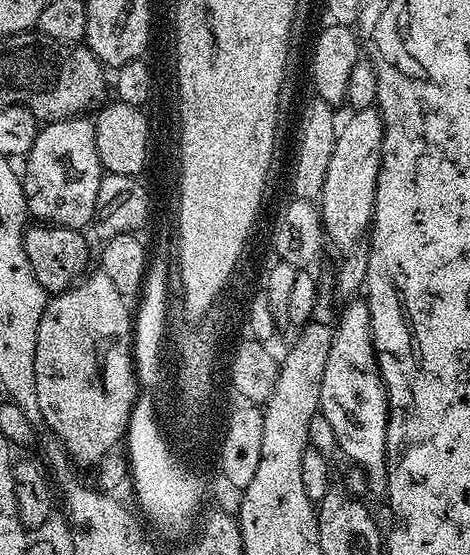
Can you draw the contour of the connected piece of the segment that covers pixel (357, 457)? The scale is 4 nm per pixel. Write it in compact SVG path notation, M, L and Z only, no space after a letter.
M351 298L341 308L337 323L334 325L333 342L329 346L329 359L325 361L325 374L321 377L321 398L319 411L333 426L333 434L337 434L339 452L347 455L357 467L367 482L367 492L370 495L387 495L387 418L389 405L387 403L387 387L383 385L383 376L379 372L379 363L375 357L375 339L371 337L371 315L366 299Z

